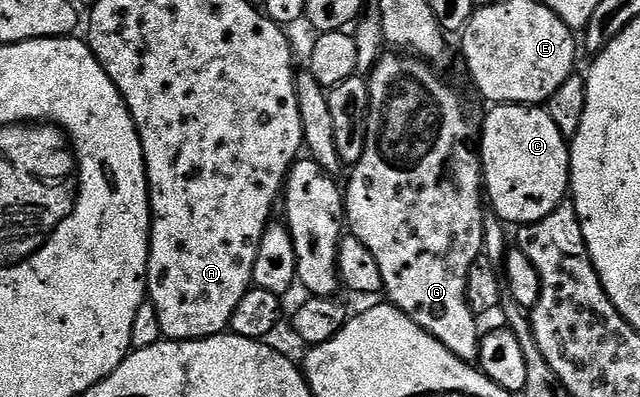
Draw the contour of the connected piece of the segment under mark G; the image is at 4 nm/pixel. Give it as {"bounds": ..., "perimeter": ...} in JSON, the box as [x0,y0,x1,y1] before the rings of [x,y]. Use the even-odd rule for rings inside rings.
{"bounds":[344,55,484,363],"perimeter":[[[394,55],[398,57],[386,57],[374,69],[374,74],[369,74],[368,84],[370,86],[370,104],[366,119],[366,143],[364,145],[364,155],[349,170],[350,182],[344,185],[344,221],[349,232],[372,255],[376,255],[376,263],[380,263],[380,275],[382,276],[382,287],[389,304],[395,305],[404,315],[411,317],[416,324],[424,331],[428,331],[452,355],[456,355],[462,361],[471,363],[478,359],[478,342],[480,340],[480,328],[478,329],[479,318],[466,306],[466,288],[468,287],[468,271],[472,263],[476,263],[478,257],[483,256],[482,240],[484,239],[484,182],[482,179],[482,159],[477,148],[470,149],[470,140],[475,140],[476,125],[466,118],[466,105],[462,102],[462,97],[450,85],[442,82],[442,77],[437,73],[437,68],[431,67],[427,62],[409,55]]]}

